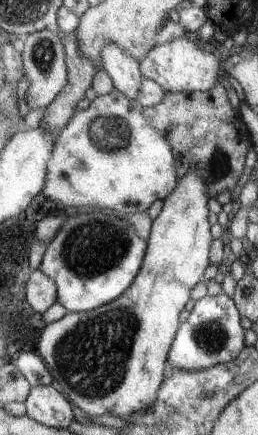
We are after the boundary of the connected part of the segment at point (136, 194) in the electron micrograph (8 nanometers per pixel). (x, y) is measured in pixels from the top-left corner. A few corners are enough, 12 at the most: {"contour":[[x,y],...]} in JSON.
{"contour":[[113,90],[55,139],[40,195],[146,212],[178,186],[143,105]]}

